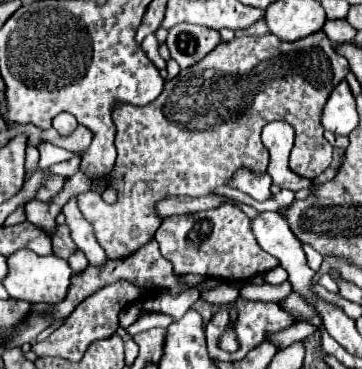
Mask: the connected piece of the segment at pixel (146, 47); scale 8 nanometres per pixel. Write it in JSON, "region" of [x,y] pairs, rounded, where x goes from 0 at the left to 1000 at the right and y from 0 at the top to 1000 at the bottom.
{"region":[[[409,95],[409,100],[392,111],[392,138],[409,149],[409,160],[414,160],[442,192],[459,187],[459,165],[436,149],[436,111],[431,111],[425,95]]]}

